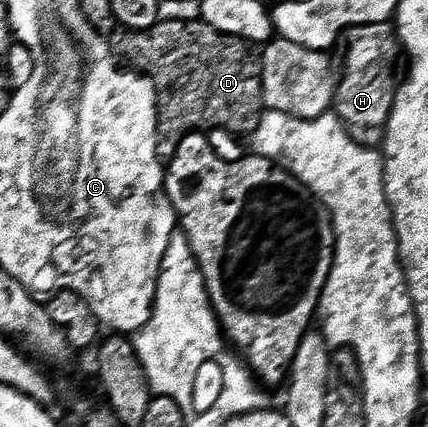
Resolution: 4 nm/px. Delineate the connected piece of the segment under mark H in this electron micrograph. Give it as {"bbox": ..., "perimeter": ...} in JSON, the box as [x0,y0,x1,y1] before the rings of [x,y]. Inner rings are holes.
{"bbox":[334,23,402,149],"perimeter":[[[391,23],[363,24],[360,28],[349,28],[346,33],[348,45],[344,48],[344,77],[339,77],[334,101],[334,115],[344,123],[344,128],[363,148],[379,149],[384,142],[384,131],[392,113],[392,98],[398,84],[396,76],[396,55],[401,55],[402,49]]]}

